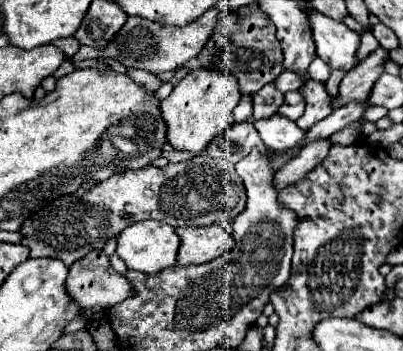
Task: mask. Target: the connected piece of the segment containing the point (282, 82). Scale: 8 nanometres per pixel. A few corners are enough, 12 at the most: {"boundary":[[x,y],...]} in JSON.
{"boundary":[[283,71],[273,85],[283,93],[299,89],[307,77]]}

